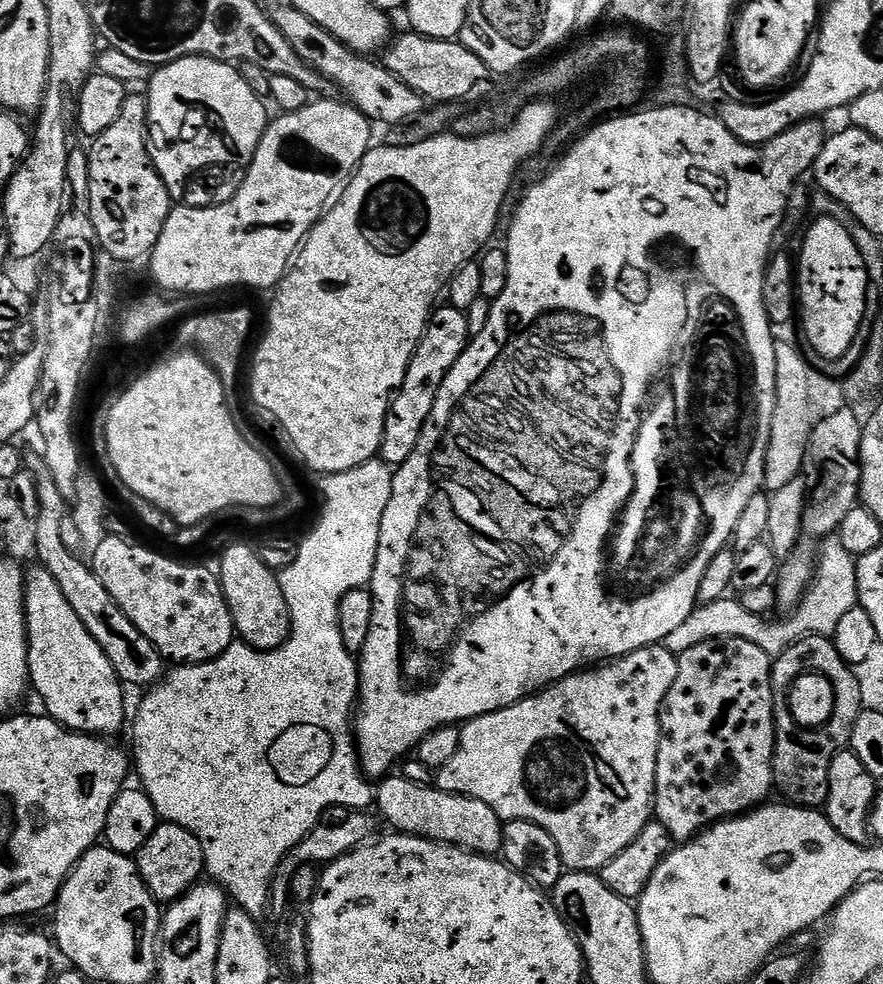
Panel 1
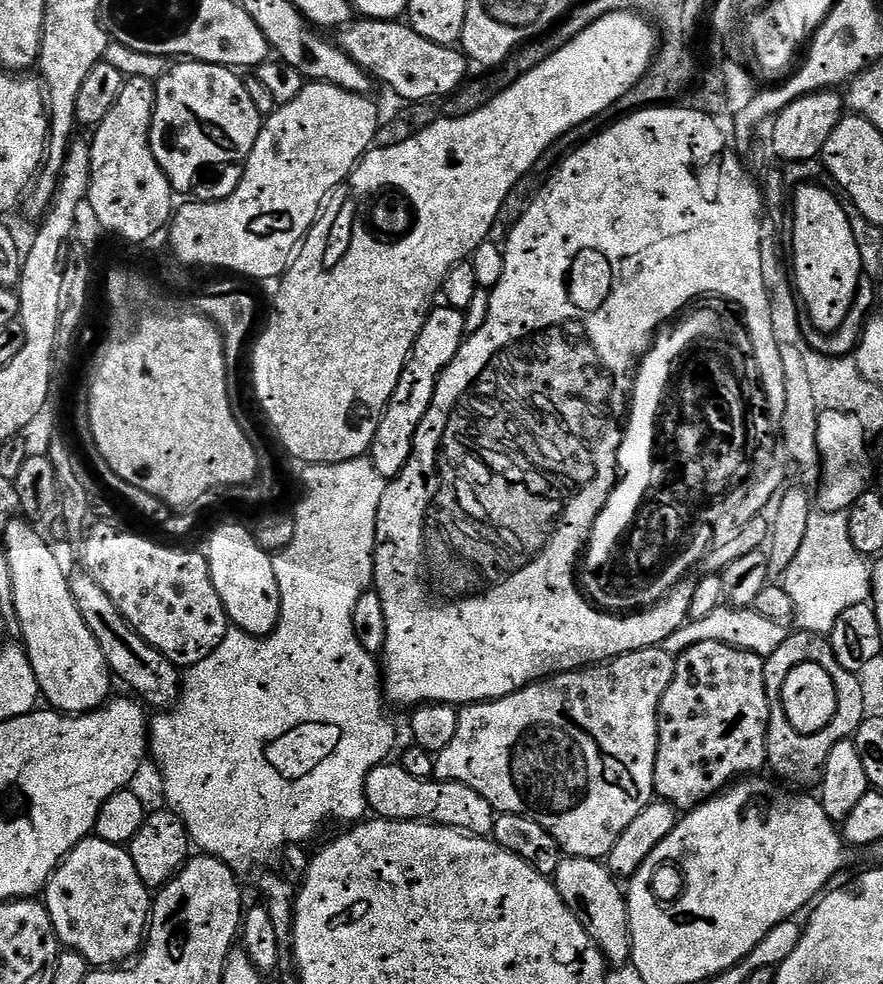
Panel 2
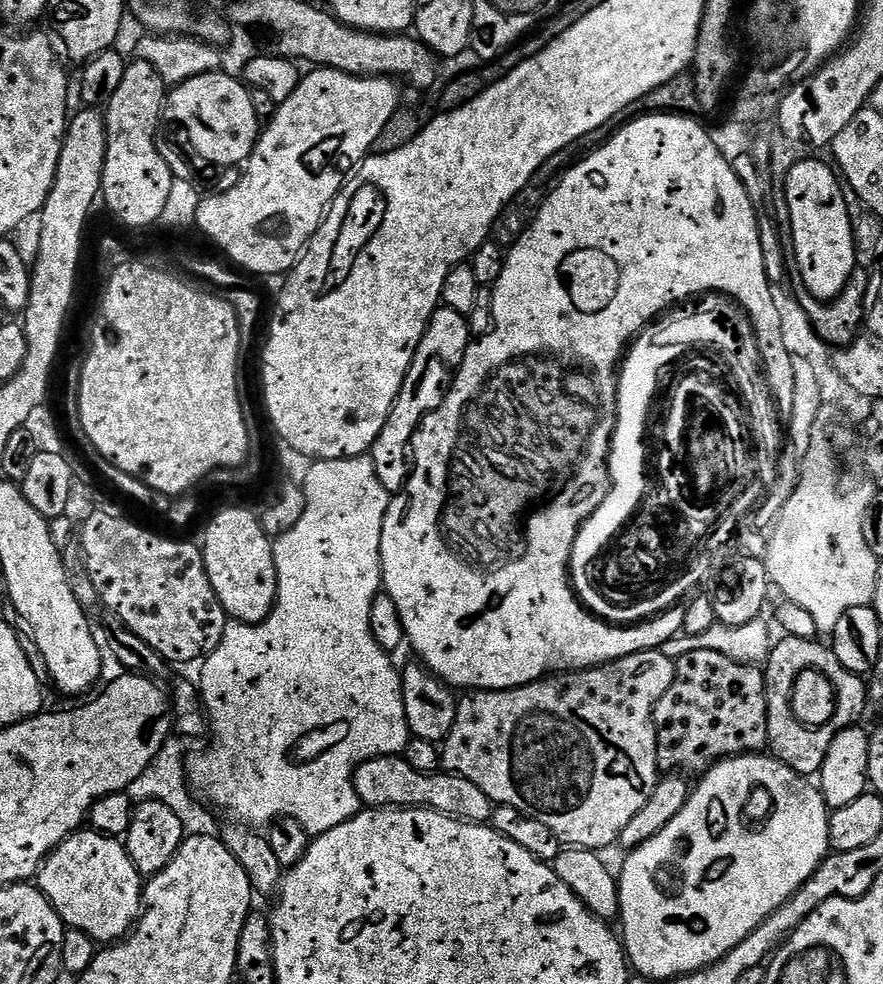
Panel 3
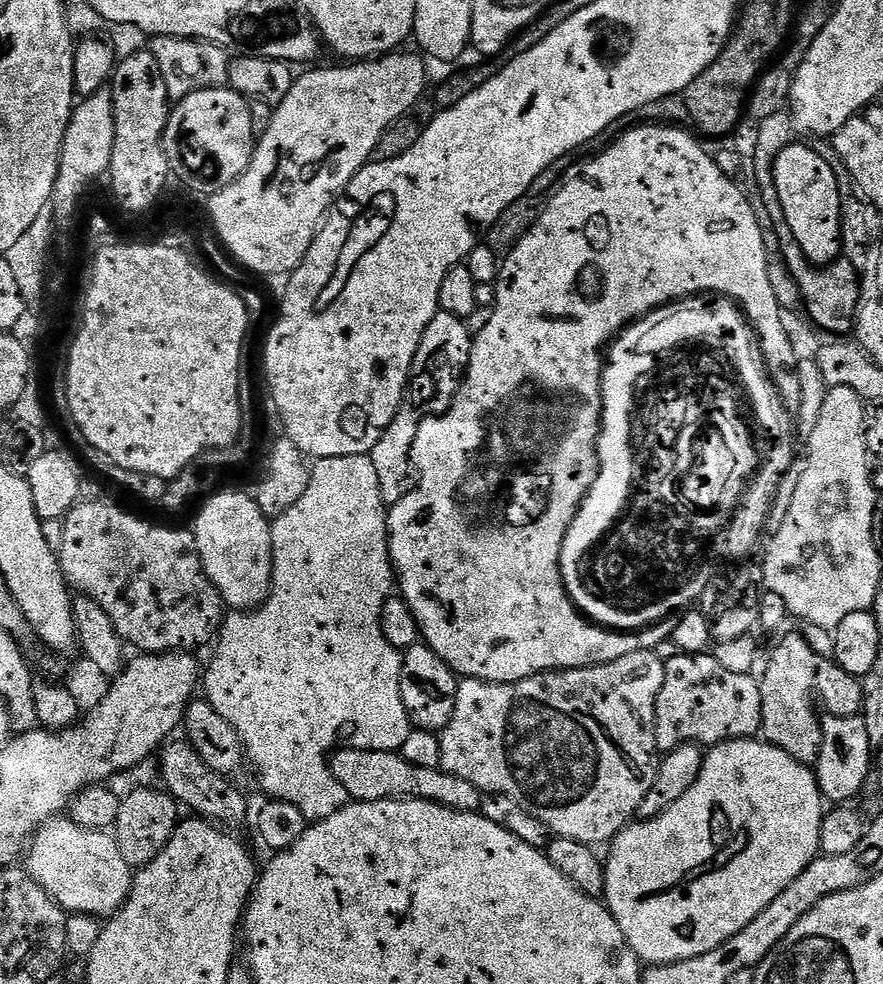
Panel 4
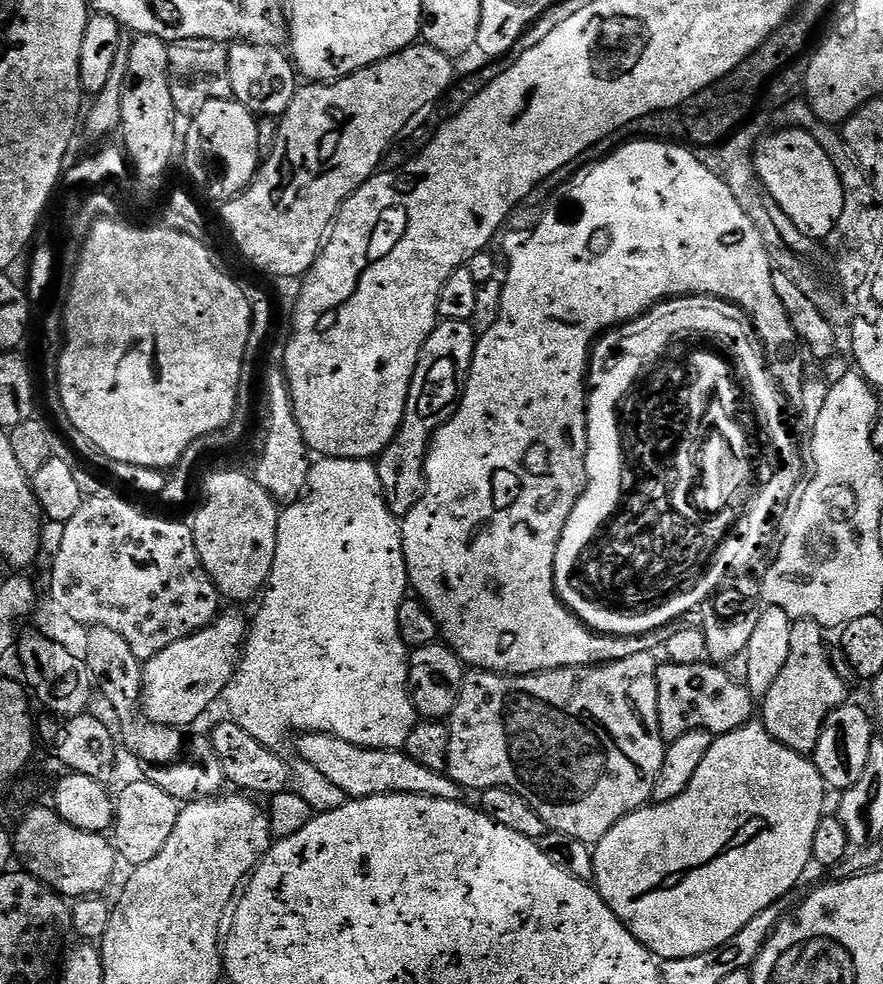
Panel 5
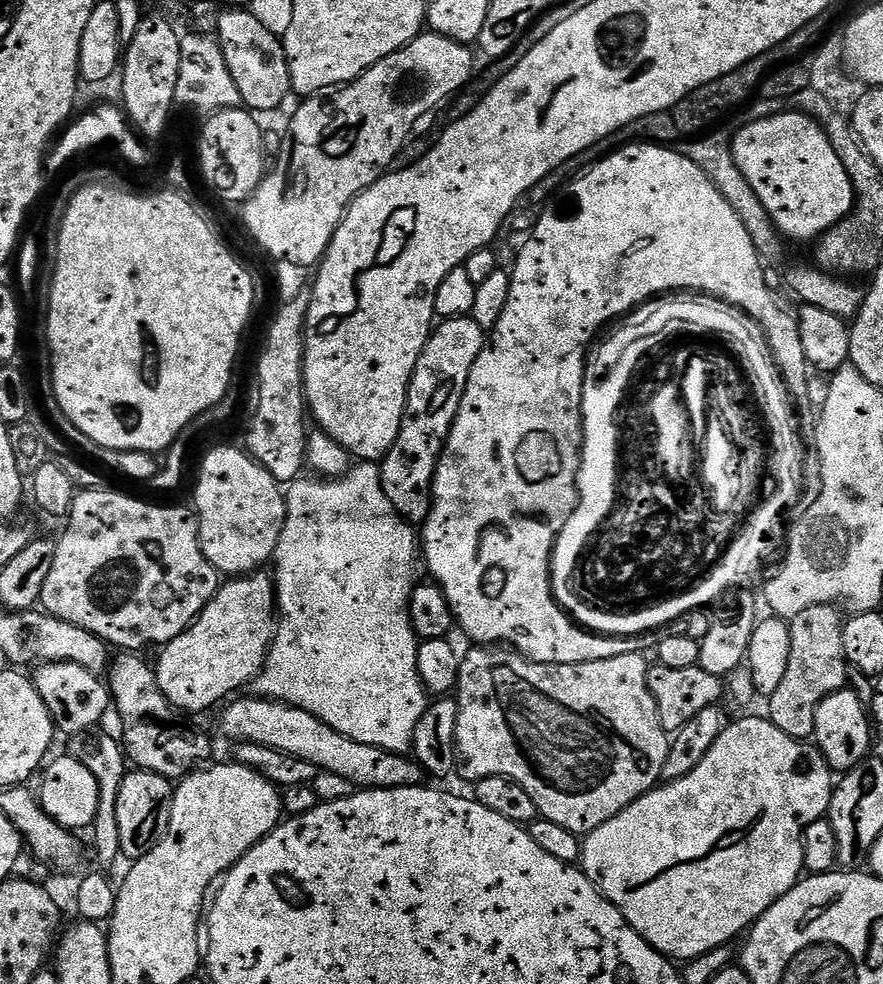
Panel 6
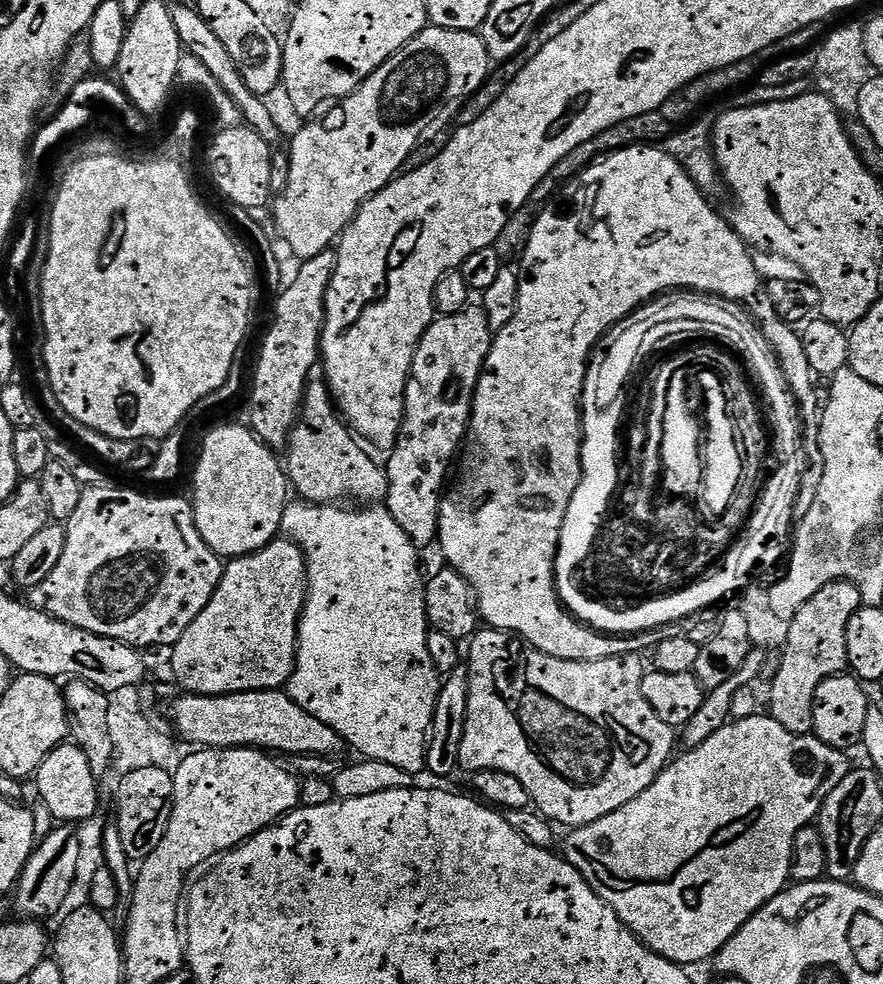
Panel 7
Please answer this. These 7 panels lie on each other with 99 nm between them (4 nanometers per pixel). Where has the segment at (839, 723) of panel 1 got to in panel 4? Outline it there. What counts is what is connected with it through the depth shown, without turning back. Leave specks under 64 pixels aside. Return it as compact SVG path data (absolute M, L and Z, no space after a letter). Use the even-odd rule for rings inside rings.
M799 631L784 636L776 644L768 669L759 677L762 694L762 736L767 743L778 750L790 754L800 764L815 765L820 757L820 747L824 737L821 717L816 717L816 696L824 703L825 713L833 716L859 716L864 706L864 685L857 677L843 672L835 659L827 660L822 654L814 654Z

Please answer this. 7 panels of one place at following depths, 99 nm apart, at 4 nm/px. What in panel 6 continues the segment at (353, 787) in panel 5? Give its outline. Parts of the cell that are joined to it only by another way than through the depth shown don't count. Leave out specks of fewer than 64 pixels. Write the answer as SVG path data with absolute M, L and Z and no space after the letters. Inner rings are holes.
M267 698L255 699L233 699L227 705L229 708L220 718L222 735L229 736L233 742L270 747L282 755L312 763L321 773L329 772L330 775L337 776L348 784L356 784L352 786L360 790L414 788L421 783L422 769L415 759L398 752L387 752L381 748L366 746L362 742L354 742L338 734L338 730L326 726L326 722L322 722L314 714L295 708L292 704L281 704Z

